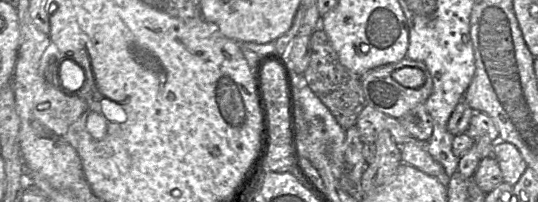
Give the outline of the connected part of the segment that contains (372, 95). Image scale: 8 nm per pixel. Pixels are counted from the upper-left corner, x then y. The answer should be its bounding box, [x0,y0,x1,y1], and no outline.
[361,57,433,118]

